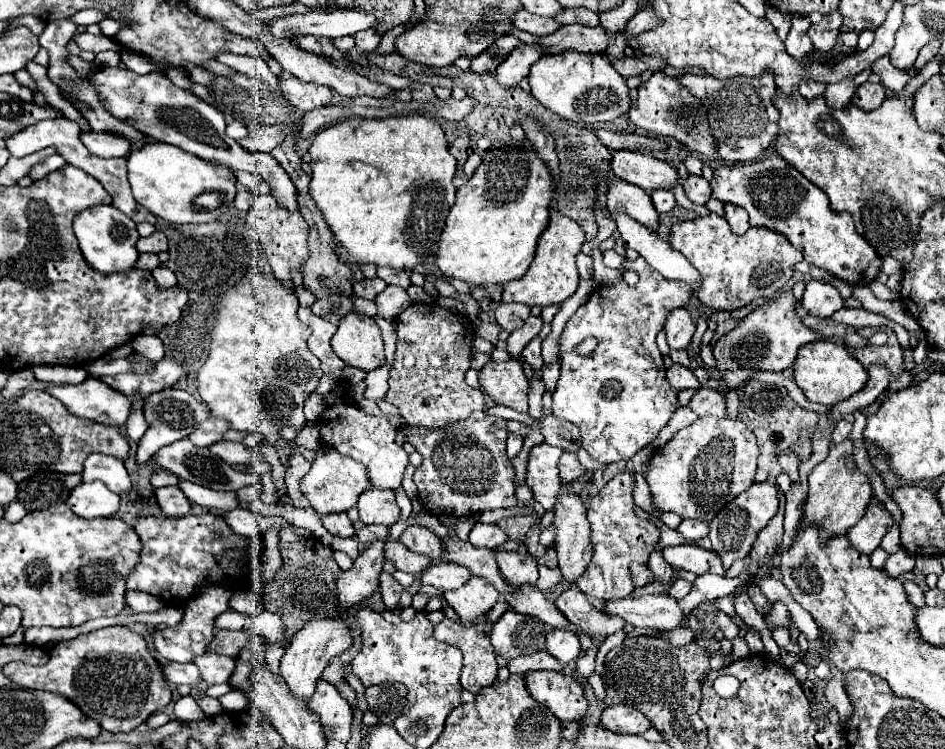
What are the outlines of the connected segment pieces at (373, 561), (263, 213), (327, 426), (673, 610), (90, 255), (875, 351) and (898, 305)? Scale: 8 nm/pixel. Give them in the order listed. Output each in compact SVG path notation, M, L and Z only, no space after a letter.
M373 541L353 563L351 571L337 575L337 599L341 607L353 607L373 595L385 559L385 541Z
M255 193L253 209L247 211L247 233L263 245L269 265L273 267L273 273L277 279L291 279L289 271L301 269L301 265L309 257L309 249L307 249L309 227L305 219L299 213L289 213L283 207L279 207L271 195Z
M349 399L337 401L333 407L327 407L319 419L321 441L335 447L341 455L347 455L355 461L361 461L369 469L369 479L377 489L397 489L401 485L405 467L409 465L409 455L395 441L395 429L383 415L365 415Z
M669 593L611 599L605 603L609 615L619 615L633 627L657 627L671 631L681 625L683 611Z
M111 205L89 207L89 209L75 215L73 231L79 239L79 249L85 257L85 261L95 271L99 271L99 273L121 273L121 271L129 271L135 267L137 257L139 257L139 253L135 249L139 233L135 229L135 223L127 215L123 215L119 209L115 209Z
M865 327L865 329L859 329L859 335L865 337L865 339L871 339L877 331L885 331L885 333L887 333L887 343L885 343L885 345L871 345L871 343L869 343L869 345L863 347L863 349L851 351L853 357L857 357L863 367L869 367L869 365L873 365L873 363L881 363L881 365L885 365L887 369L891 369L893 375L901 373L901 371L905 369L901 345L899 345L895 333L893 333L889 327Z
M867 285L865 287L855 287L853 289L853 297L857 297L865 309L869 309L873 313L879 313L879 315L885 315L887 319L903 325L905 329L915 331L915 335L917 335L919 341L923 339L925 333L921 331L919 323L903 309L903 303L901 301L881 301L875 295L871 295L871 289Z

